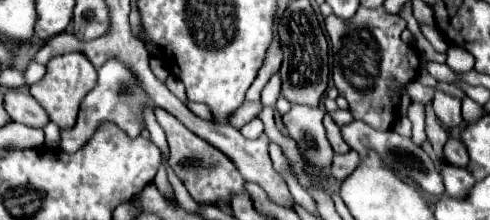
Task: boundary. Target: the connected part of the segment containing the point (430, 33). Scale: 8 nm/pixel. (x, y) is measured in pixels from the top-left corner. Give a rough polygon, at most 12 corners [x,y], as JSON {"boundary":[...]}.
{"boundary":[[420,26],[436,52],[446,54],[448,44],[438,30]]}

